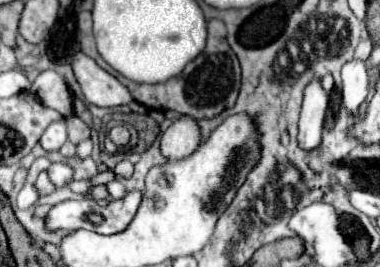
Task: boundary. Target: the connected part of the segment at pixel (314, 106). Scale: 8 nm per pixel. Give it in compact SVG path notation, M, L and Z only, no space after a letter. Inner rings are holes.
M313 78L303 90L303 108L299 120L299 144L301 148L317 148L321 144L323 118L329 104L329 94L321 86L321 78Z

